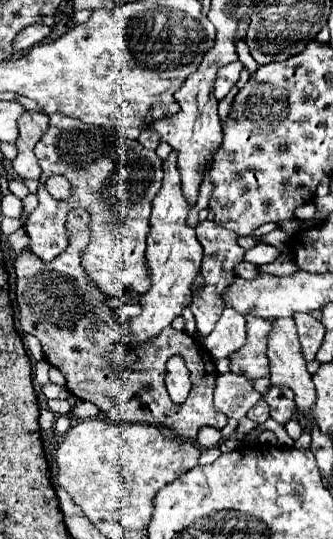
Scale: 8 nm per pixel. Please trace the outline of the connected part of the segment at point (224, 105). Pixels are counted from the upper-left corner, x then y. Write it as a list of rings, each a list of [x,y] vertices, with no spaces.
[[[234,86],[229,92],[229,94],[218,103],[218,114],[222,126],[225,124],[227,118],[229,117],[231,104],[238,92],[239,89],[237,88],[237,86]]]

